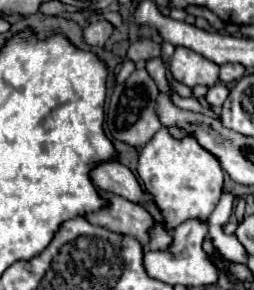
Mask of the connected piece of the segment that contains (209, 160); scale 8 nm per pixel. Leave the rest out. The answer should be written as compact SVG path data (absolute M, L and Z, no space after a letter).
M162 126L152 140L140 150L138 158L138 178L146 192L150 192L162 210L164 228L172 230L188 218L208 220L210 212L222 196L224 176L222 166L214 154L208 154L192 134L184 138L174 138L166 126Z

